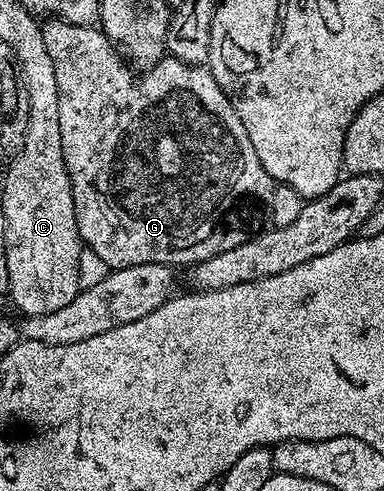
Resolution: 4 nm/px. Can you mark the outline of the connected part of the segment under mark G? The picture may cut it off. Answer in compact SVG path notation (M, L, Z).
M59 18L43 21L42 42L46 42L46 54L50 54L50 62L54 62L54 79L58 81L58 127L62 133L62 158L66 162L66 170L72 183L80 239L86 245L87 251L98 254L98 258L106 262L109 270L143 264L191 266L206 258L214 258L224 250L234 250L234 246L242 246L242 242L265 231L269 223L270 202L277 183L270 174L266 174L262 162L258 162L258 154L254 154L254 146L250 146L250 134L246 134L242 118L238 118L228 95L212 77L211 67L187 64L173 56L165 55L149 67L152 69L141 80L136 80L135 74L127 68L129 65L125 57L104 31L86 24L68 24Z

